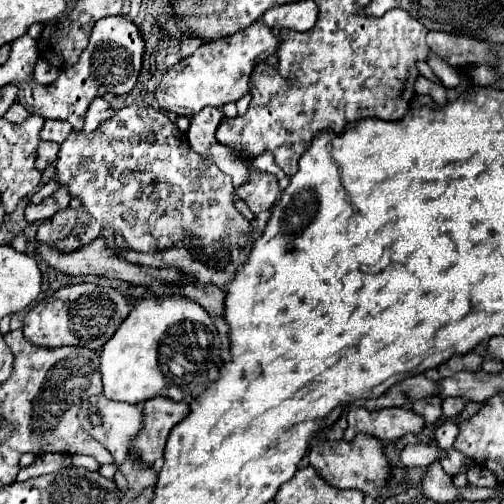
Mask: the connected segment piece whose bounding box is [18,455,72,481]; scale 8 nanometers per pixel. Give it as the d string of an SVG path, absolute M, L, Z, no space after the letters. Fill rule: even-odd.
M42 455L42 457L36 457L36 461L32 465L20 469L18 481L26 481L30 477L52 473L52 471L58 471L58 469L70 467L70 465L72 465L70 457L66 457L66 455Z

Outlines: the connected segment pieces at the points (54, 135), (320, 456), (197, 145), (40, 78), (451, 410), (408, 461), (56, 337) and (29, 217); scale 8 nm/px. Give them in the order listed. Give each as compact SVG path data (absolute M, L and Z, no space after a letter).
M46 121L42 131L40 131L40 139L42 141L56 141L56 143L62 143L68 135L68 131L72 129L70 123L64 123L64 121Z
M358 433L352 441L318 441L316 445L310 447L310 465L318 471L318 475L328 481L332 487L338 489L358 489L366 495L372 497L380 497L384 483L390 477L390 467L388 467L388 459L384 457L384 445L372 437L372 435L364 435Z
M204 107L204 111L196 113L190 121L190 129L186 133L190 147L200 153L204 159L212 159L226 175L230 175L232 183L238 187L246 181L248 169L244 167L242 161L234 159L232 153L228 151L226 145L218 143L214 137L220 121L222 121L222 111L216 107Z
M38 59L36 65L34 65L34 71L32 71L32 81L40 83L40 85L50 85L56 81L60 71L56 71L56 67L52 67L48 61L44 59Z
M444 399L442 401L442 411L444 411L444 417L456 417L466 405L466 399Z
M406 445L400 453L402 457L402 465L404 467L426 467L434 461L440 459L440 449L438 447L430 447L430 445Z
M76 283L58 289L54 295L32 307L24 317L22 331L30 343L40 347L82 345L88 349L100 349L116 333L130 311L132 303L122 291L96 283Z
M56 191L54 195L50 195L48 199L44 199L40 205L28 205L24 209L24 217L28 223L36 223L36 221L46 221L50 219L54 213L58 213L62 207L68 207L70 195L64 191L64 195L60 191Z

